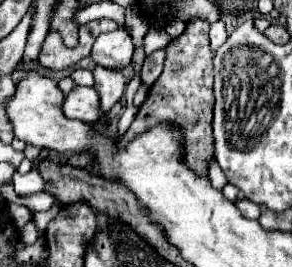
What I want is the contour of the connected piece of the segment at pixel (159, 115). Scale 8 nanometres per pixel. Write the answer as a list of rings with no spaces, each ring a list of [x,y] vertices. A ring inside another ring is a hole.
[[[192,18],[186,24],[186,30],[176,40],[172,40],[172,44],[166,48],[164,70],[162,70],[160,78],[152,84],[132,126],[128,128],[124,138],[118,142],[118,148],[124,148],[138,134],[144,134],[146,130],[150,130],[162,122],[170,122],[170,124],[178,126],[186,138],[184,140],[186,166],[198,176],[208,174],[210,160],[214,160],[214,138],[212,138],[212,108],[214,108],[212,58],[214,58],[214,54],[208,44],[208,30],[210,30],[208,22],[204,22],[200,18]]]

